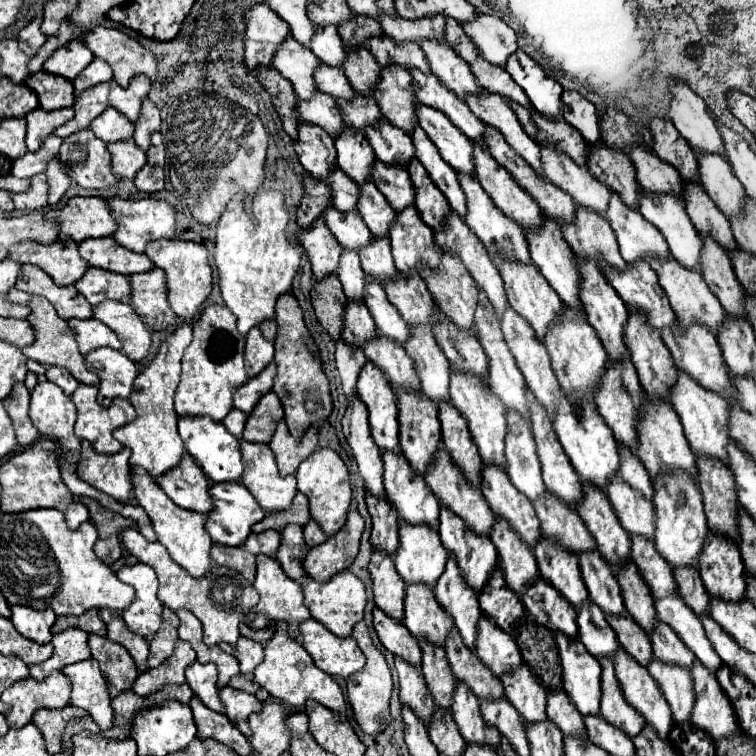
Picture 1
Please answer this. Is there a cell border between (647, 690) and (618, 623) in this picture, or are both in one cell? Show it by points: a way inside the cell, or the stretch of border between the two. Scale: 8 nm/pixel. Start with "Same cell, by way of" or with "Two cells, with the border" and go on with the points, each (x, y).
Two cells, with the border (621, 647), (626, 651), (626, 654), (630, 655), (630, 658), (635, 659), (637, 663), (640, 663), (643, 667), (647, 668)

